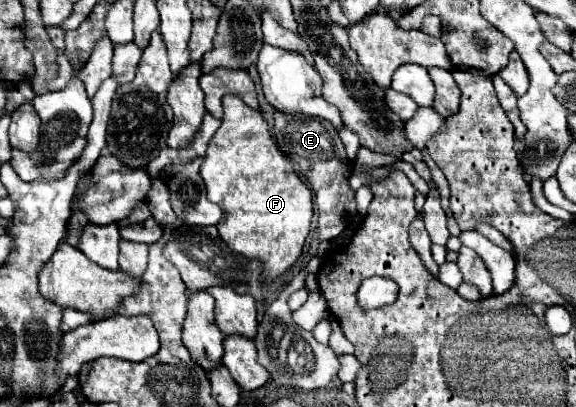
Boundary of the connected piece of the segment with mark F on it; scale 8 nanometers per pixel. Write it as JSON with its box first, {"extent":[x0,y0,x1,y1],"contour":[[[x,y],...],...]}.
{"extent":[201,95,313,279],"contour":[[[225,95],[223,111],[225,115],[221,119],[221,127],[217,129],[207,147],[207,155],[201,165],[201,177],[205,181],[209,201],[217,203],[225,213],[225,217],[221,217],[221,221],[217,223],[221,239],[227,241],[233,251],[239,251],[245,257],[257,257],[265,261],[265,279],[273,279],[285,273],[303,251],[303,243],[309,235],[313,217],[313,195],[295,173],[293,161],[289,161],[289,157],[285,157],[285,153],[277,149],[269,133],[267,121],[257,109],[245,105],[243,99],[237,95]]]}

